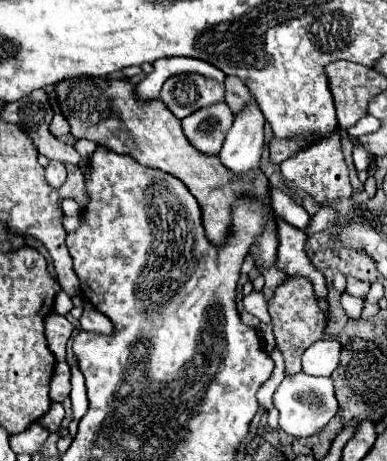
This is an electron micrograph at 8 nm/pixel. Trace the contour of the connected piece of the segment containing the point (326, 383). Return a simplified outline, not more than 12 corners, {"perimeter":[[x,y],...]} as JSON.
{"perimeter":[[287,375],[273,397],[285,433],[307,437],[337,415],[329,377]]}

